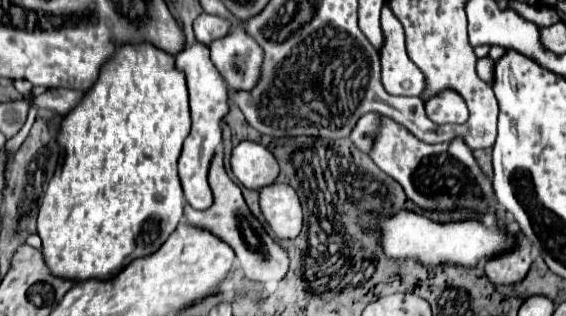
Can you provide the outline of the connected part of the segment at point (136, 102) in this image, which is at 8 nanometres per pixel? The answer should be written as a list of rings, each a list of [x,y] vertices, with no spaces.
[[[140,44],[140,46],[122,46],[116,50],[114,58],[102,68],[98,82],[86,92],[84,100],[64,116],[58,142],[64,146],[64,162],[58,164],[58,170],[54,178],[48,184],[46,196],[40,204],[38,210],[38,236],[42,238],[42,256],[48,266],[48,270],[56,278],[66,278],[72,282],[84,282],[90,278],[96,280],[112,280],[118,276],[120,270],[124,270],[134,258],[144,258],[154,254],[166,238],[172,234],[172,230],[178,226],[182,220],[182,204],[184,204],[184,194],[178,178],[178,158],[182,152],[182,142],[186,140],[186,134],[190,134],[190,108],[188,108],[188,90],[186,90],[186,80],[180,70],[174,66],[174,56],[156,50],[150,44]]]

